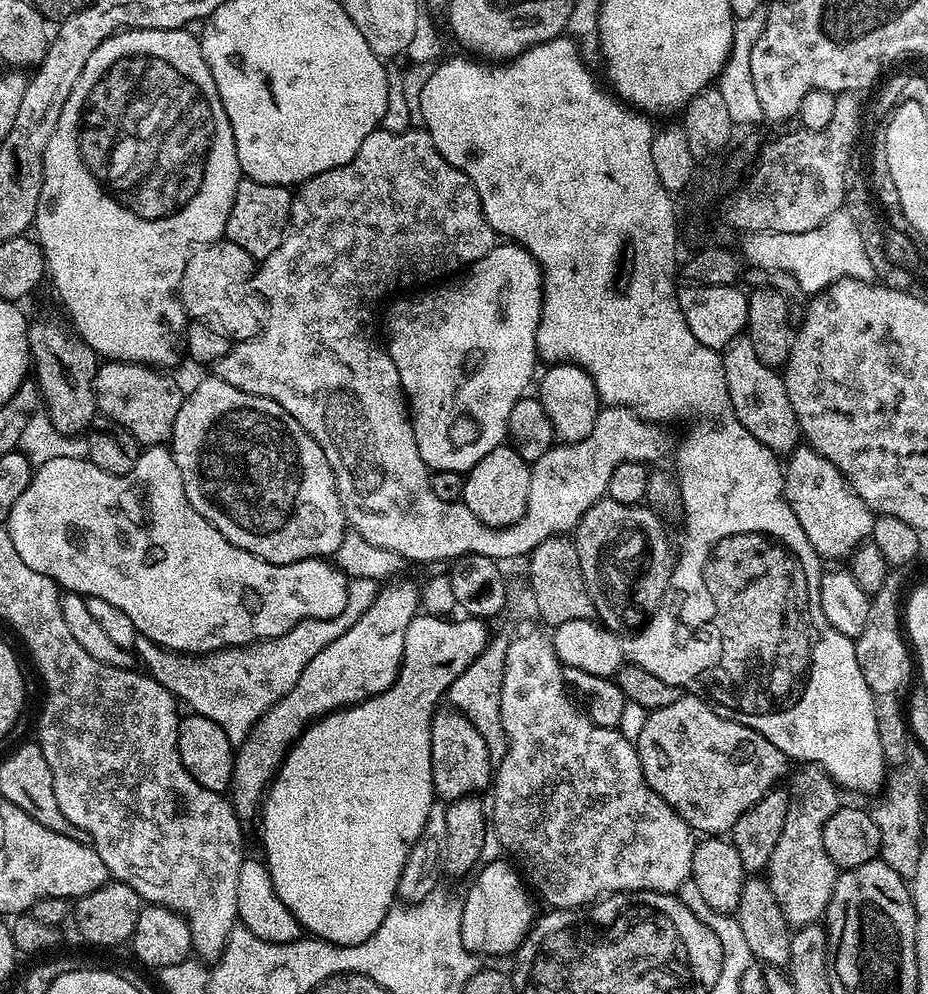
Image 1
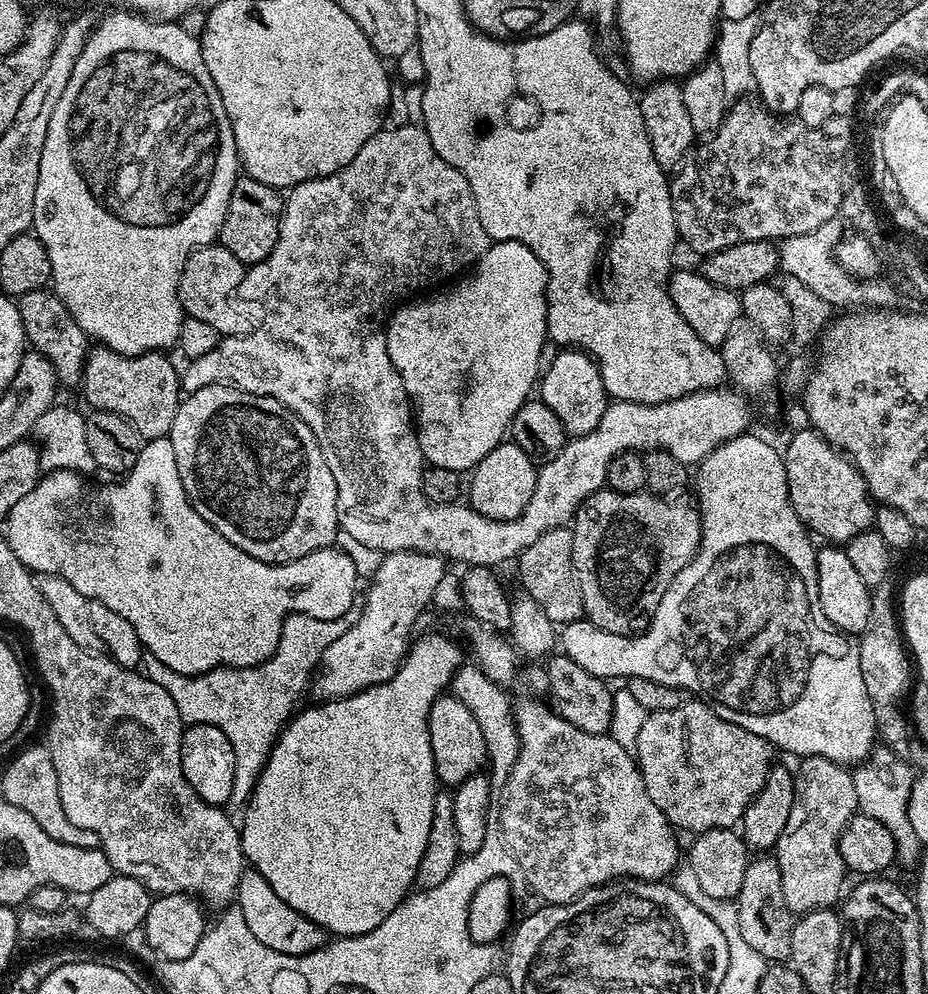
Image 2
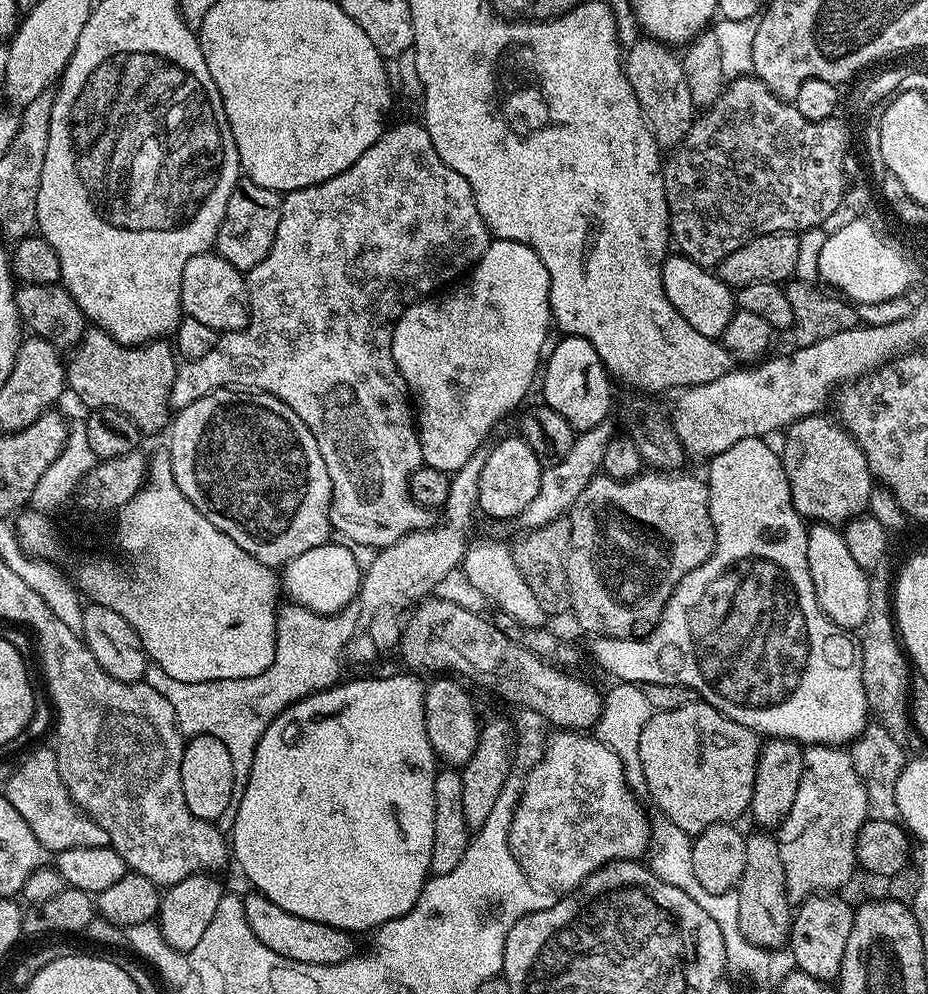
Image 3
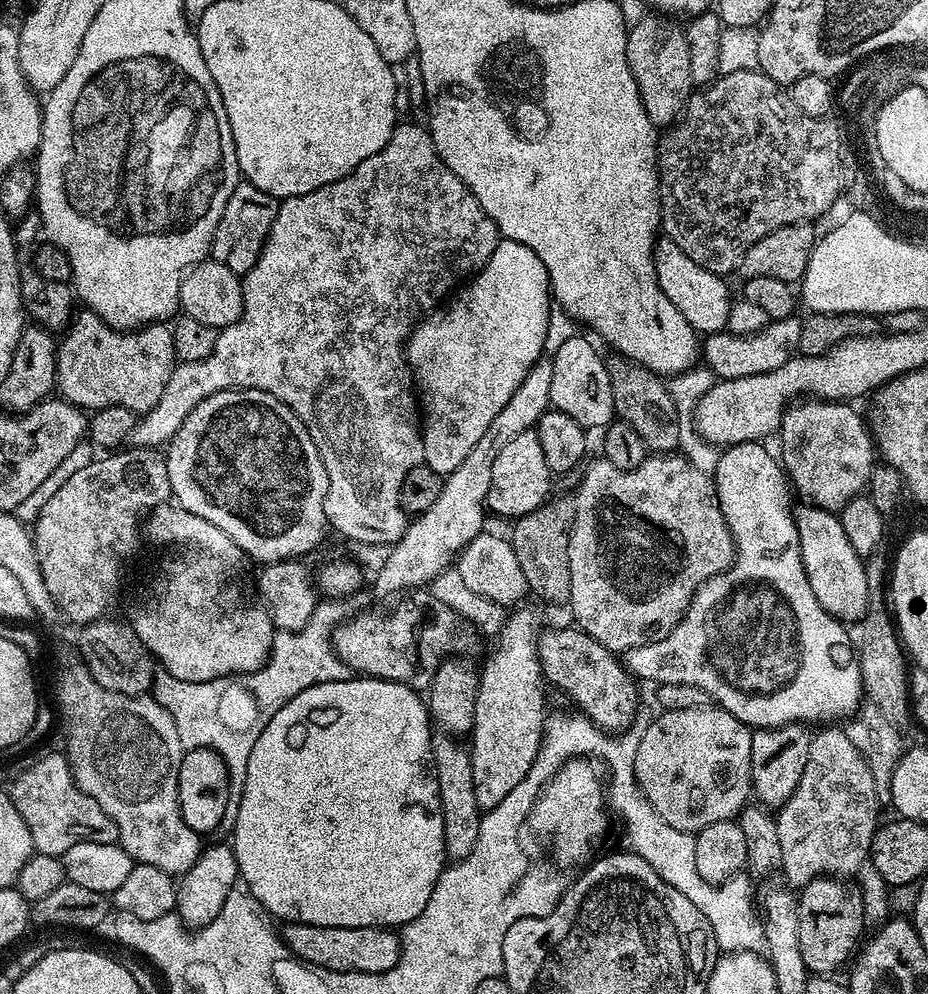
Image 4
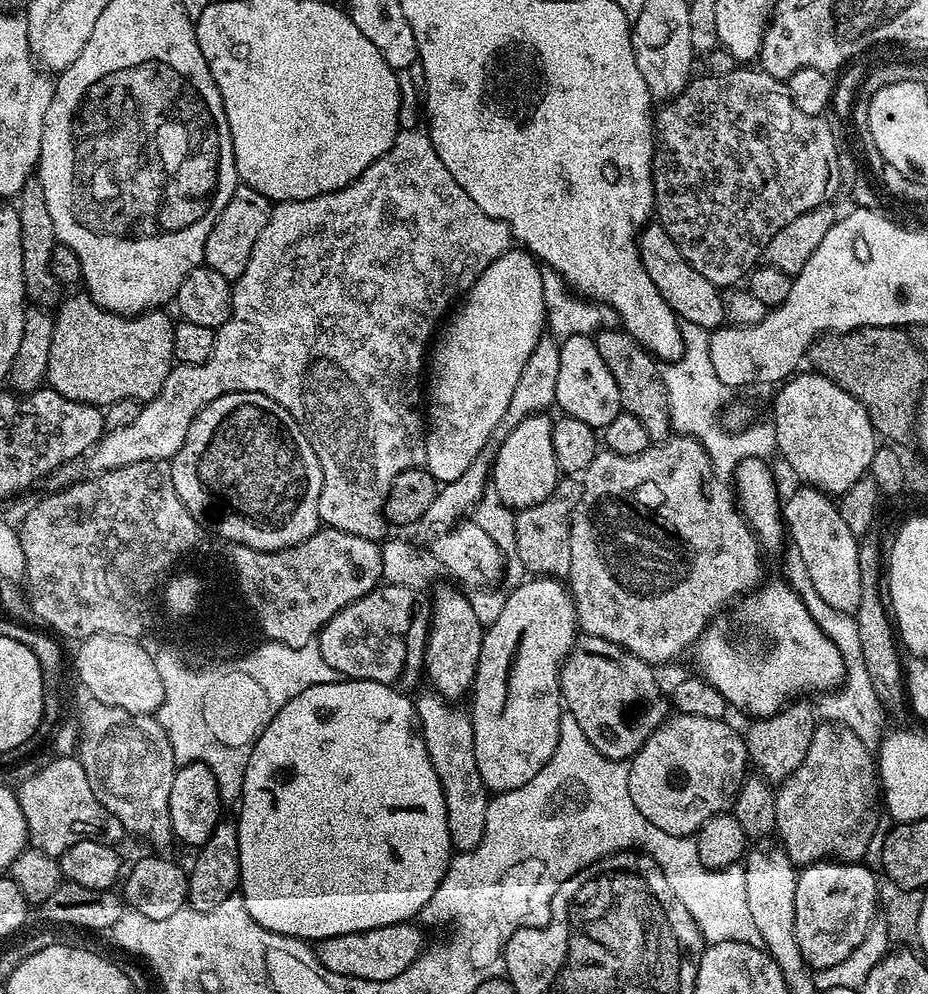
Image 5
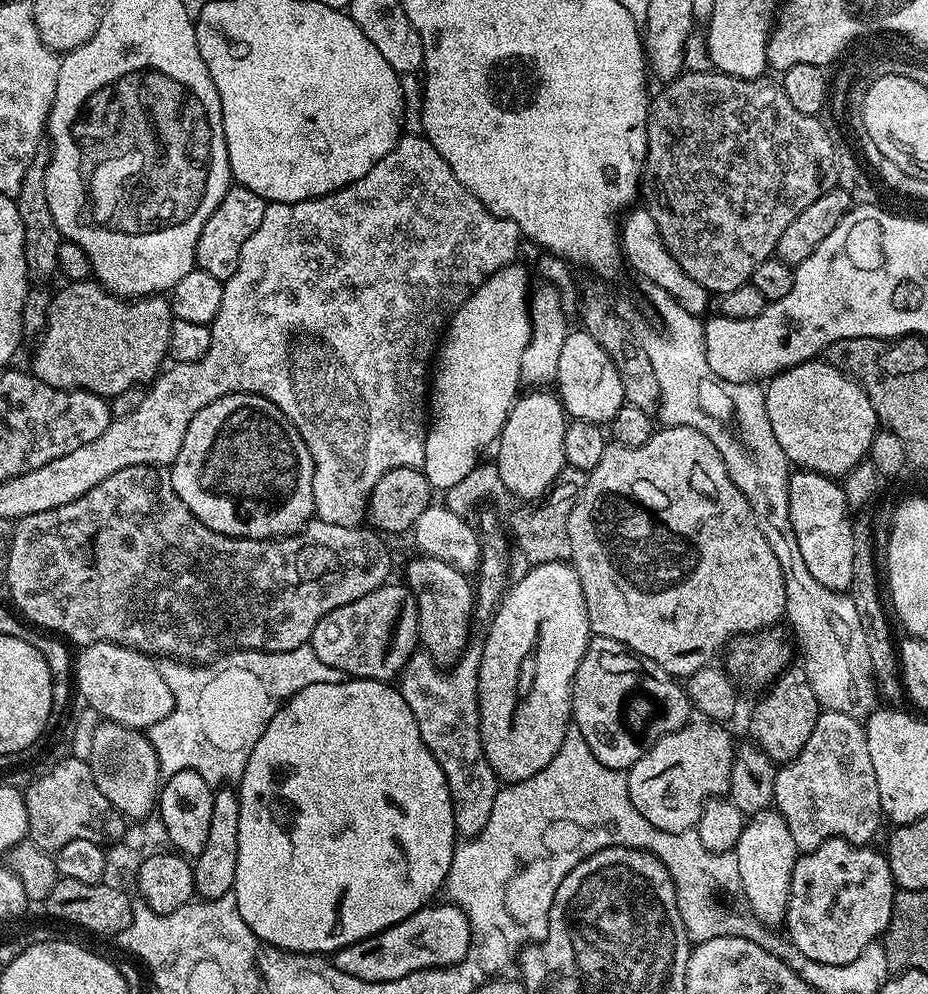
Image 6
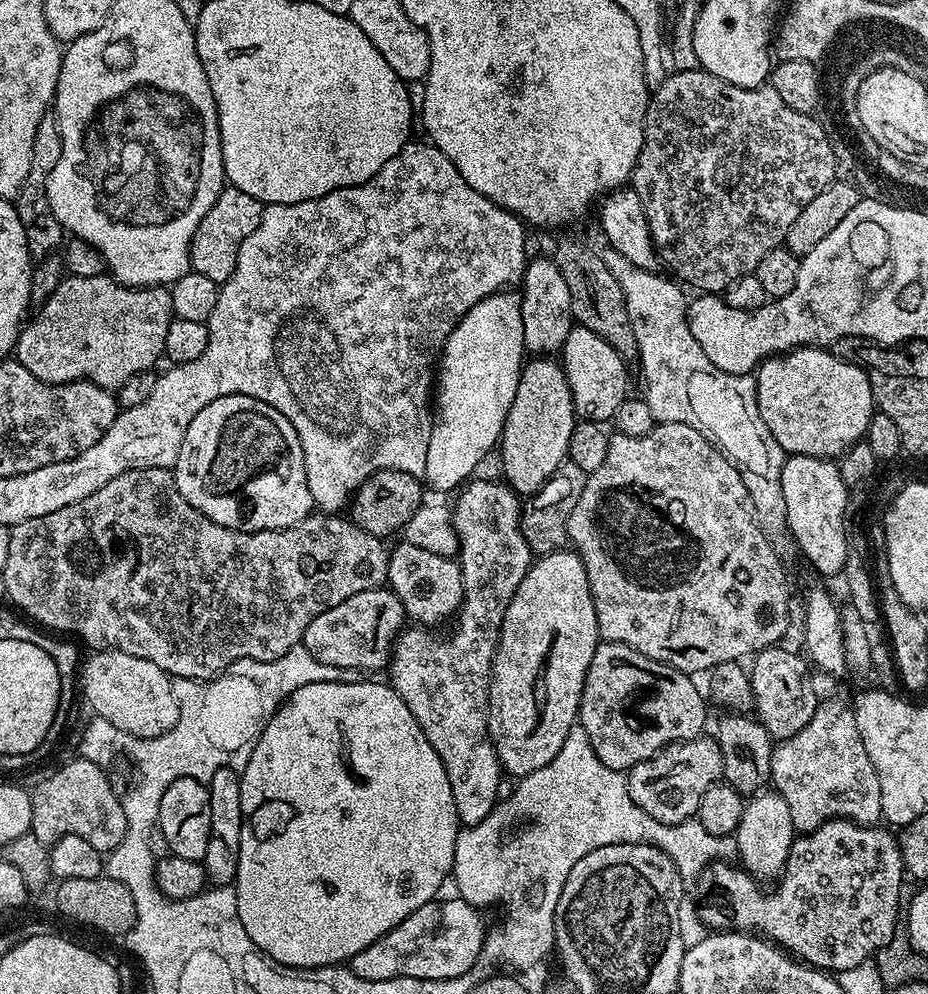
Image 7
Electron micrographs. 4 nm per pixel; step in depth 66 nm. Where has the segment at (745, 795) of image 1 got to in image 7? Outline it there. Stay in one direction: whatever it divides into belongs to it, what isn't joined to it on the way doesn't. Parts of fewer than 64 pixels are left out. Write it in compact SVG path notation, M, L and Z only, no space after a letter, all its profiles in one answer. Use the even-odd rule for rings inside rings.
M701 734L695 740L684 740L680 744L669 744L658 755L646 762L634 766L627 773L630 798L650 818L658 818L658 822L677 824L683 820L693 819L702 802L702 794L710 790L710 786L721 783L724 775L722 754L715 739Z

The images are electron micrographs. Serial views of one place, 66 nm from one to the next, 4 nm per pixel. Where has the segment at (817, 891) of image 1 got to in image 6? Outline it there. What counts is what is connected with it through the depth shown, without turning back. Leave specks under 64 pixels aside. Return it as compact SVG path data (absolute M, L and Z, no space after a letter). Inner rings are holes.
M821 711L806 746L794 759L777 767L774 794L775 811L786 818L797 853L813 852L831 836L842 836L861 846L872 842L882 813L865 725L850 714Z

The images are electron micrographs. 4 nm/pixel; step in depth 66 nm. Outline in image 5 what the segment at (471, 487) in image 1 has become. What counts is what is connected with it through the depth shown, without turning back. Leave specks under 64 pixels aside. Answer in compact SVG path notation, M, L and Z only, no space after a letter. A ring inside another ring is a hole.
M548 414L528 416L522 422L518 422L518 426L514 426L514 430L510 430L508 437L495 449L490 473L490 488L491 491L496 491L497 498L506 507L512 508L511 510L538 506L538 502L546 502L546 498L550 498L550 494L555 492L557 484L562 479L562 473L554 454L553 439L551 438L553 421L553 417Z

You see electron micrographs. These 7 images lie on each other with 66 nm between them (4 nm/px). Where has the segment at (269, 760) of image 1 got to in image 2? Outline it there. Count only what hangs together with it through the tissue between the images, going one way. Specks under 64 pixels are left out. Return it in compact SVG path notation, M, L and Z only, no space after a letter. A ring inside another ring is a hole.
M390 552L381 559L380 565L367 581L368 593L363 593L362 607L358 622L354 622L344 631L342 638L334 638L322 654L320 663L310 681L310 692L317 696L317 701L346 700L359 692L366 692L370 686L384 684L399 670L406 659L410 647L408 635L416 624L416 619L424 612L424 607L432 604L434 590L438 582L446 575L445 561L430 552Z

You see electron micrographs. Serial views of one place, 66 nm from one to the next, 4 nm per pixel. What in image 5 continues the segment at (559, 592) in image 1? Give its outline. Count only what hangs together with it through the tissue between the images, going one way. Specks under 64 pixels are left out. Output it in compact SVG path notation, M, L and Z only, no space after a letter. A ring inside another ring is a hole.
M564 478L557 484L555 492L546 498L546 502L538 502L538 506L519 509L515 513L516 521L512 524L512 540L516 543L516 556L524 568L529 568L533 577L550 576L566 578L570 574L570 530L572 529L572 513L582 498L583 483L576 478Z

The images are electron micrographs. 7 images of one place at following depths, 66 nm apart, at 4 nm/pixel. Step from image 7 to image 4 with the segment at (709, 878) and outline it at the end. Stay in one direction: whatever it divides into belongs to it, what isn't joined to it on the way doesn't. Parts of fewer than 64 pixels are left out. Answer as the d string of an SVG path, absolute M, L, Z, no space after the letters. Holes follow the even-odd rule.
M821 878L799 889L798 946L802 950L802 962L809 973L835 973L835 968L842 967L848 955L850 960L857 951L865 932L863 898L855 883L844 878Z

